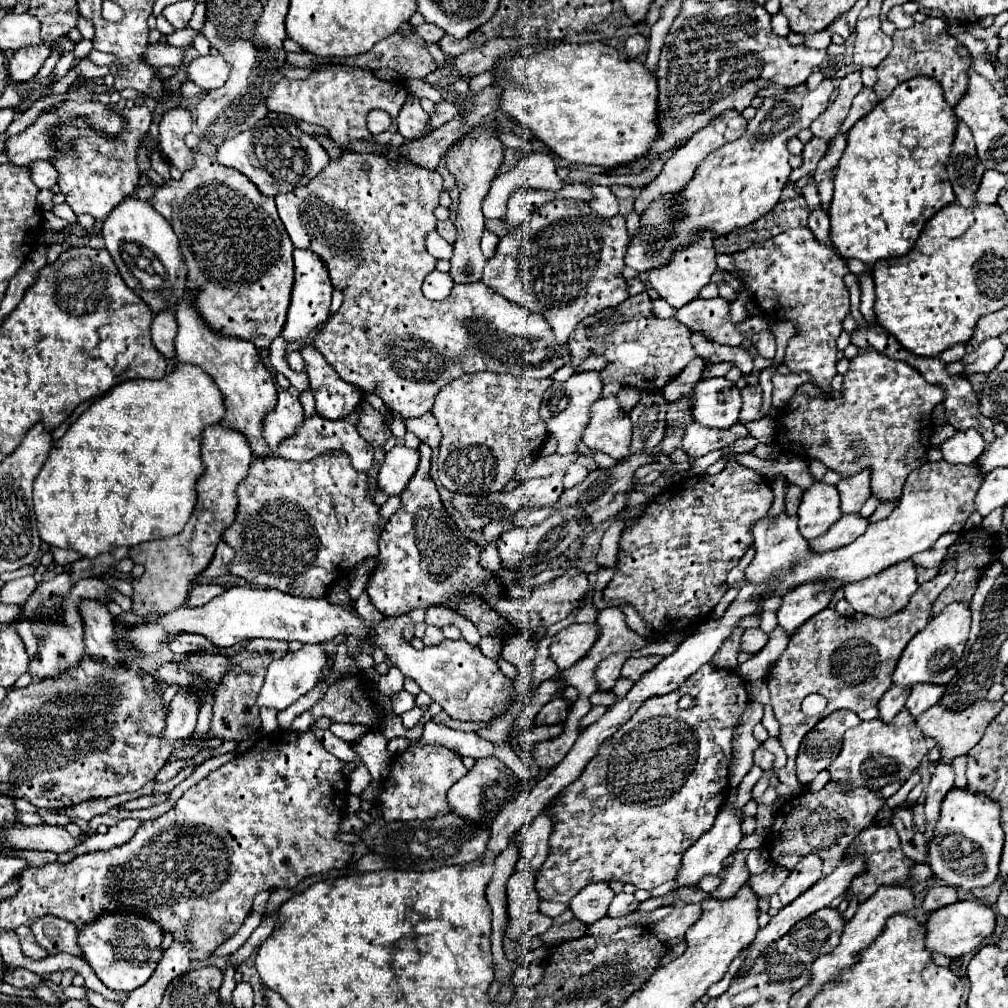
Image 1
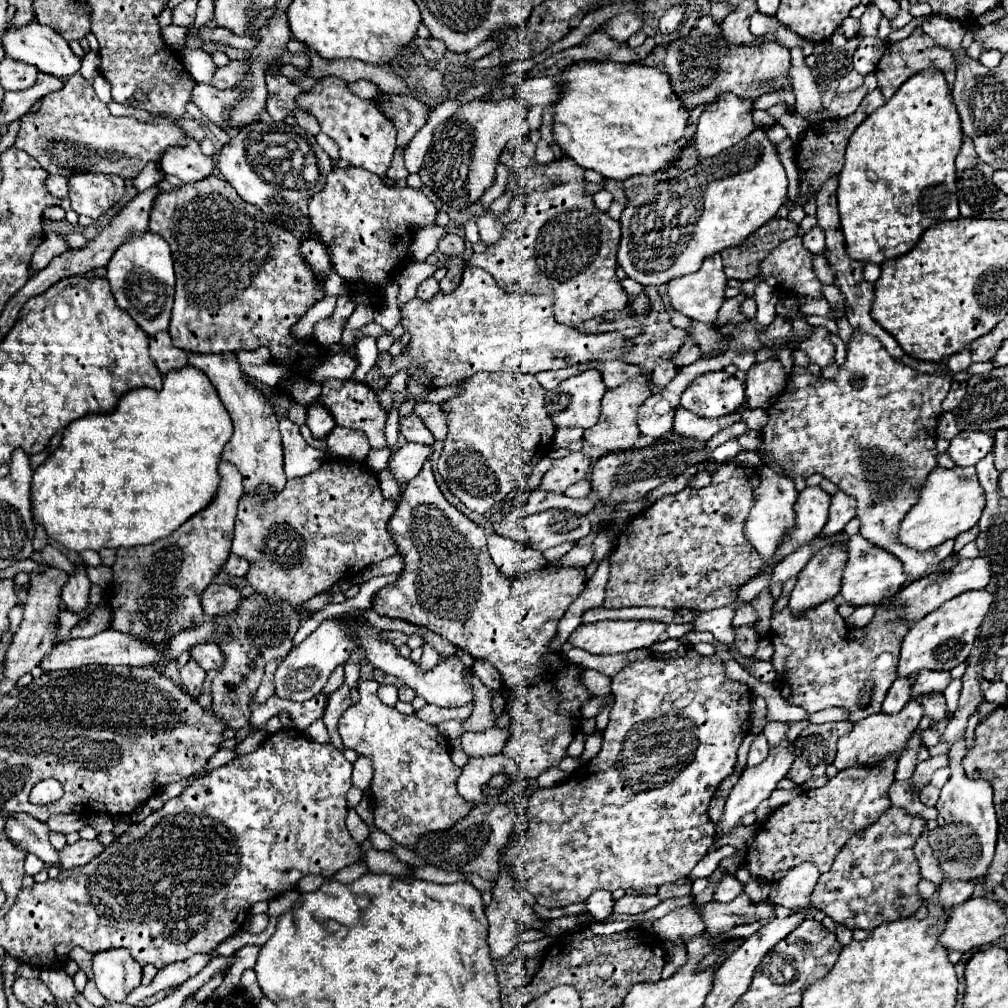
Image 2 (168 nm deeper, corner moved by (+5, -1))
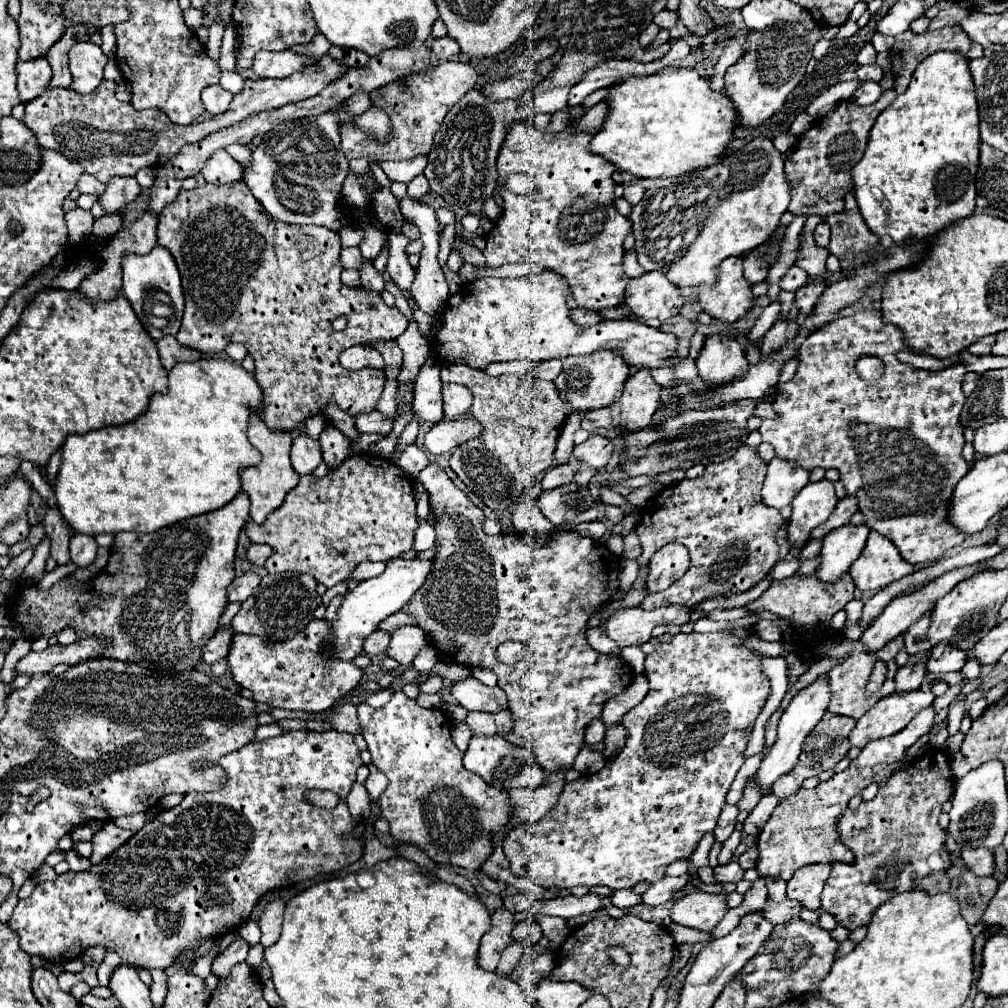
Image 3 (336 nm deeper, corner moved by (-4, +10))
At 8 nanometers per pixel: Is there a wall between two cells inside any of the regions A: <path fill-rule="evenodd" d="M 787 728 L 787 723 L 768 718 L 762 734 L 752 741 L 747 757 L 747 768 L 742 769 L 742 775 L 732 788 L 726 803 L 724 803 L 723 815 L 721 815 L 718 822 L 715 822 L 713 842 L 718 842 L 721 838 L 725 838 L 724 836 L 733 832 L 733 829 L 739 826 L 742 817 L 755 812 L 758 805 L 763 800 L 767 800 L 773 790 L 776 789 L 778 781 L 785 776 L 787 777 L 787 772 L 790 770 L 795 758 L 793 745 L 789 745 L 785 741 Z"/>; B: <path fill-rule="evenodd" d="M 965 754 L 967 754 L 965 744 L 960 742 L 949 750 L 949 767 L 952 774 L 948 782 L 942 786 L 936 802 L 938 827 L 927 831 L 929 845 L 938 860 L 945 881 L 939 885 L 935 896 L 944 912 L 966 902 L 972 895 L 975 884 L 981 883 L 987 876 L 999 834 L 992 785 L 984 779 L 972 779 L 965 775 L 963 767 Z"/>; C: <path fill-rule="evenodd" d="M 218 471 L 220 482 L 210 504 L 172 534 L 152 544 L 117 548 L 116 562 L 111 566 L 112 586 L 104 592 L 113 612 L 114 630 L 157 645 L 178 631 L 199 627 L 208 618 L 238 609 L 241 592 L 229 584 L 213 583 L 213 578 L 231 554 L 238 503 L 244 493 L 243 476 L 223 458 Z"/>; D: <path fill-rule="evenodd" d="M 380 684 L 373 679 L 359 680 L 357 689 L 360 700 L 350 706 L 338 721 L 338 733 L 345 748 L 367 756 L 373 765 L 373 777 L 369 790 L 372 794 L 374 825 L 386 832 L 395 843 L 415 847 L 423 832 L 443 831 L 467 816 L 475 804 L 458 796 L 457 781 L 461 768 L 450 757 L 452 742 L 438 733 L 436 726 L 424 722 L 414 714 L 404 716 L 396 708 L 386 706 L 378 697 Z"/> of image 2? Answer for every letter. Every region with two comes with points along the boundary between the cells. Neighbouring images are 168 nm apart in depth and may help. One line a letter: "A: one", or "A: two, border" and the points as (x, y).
A: two, border (761, 735), (767, 741), (768, 753), (760, 763), (747, 767)
B: two, border (945, 881), (947, 879), (969, 880), (974, 885)
C: two, border (212, 583), (200, 594), (200, 607), (208, 617)
D: one

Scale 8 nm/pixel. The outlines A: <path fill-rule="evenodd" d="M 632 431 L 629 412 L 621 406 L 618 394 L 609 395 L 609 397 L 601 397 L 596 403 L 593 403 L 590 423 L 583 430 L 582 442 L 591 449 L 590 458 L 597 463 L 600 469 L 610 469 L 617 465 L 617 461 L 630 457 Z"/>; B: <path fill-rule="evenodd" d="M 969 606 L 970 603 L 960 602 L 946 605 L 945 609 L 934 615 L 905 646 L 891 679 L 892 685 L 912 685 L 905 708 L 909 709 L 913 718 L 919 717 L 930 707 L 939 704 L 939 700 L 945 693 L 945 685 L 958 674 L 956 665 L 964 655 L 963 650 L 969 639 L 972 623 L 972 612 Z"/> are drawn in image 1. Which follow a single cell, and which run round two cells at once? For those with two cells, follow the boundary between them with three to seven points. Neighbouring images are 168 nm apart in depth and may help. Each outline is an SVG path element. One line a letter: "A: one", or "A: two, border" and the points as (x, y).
A: two, border (591, 449), (609, 454), (616, 461)
B: two, border (912, 685), (916, 682), (924, 681), (942, 683), (944, 685)

